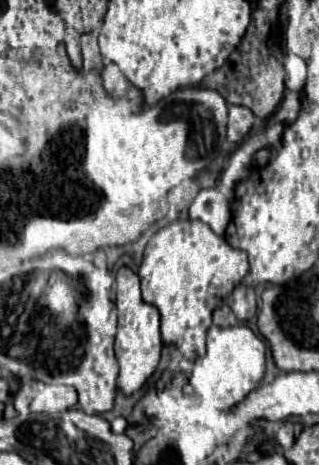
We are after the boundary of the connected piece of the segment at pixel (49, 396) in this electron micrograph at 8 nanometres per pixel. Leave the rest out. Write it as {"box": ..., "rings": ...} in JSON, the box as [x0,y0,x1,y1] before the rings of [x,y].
{"box":[31,386,77,412],"rings":[[[45,386],[37,390],[31,410],[33,412],[61,412],[77,404],[77,390],[73,386]]]}

